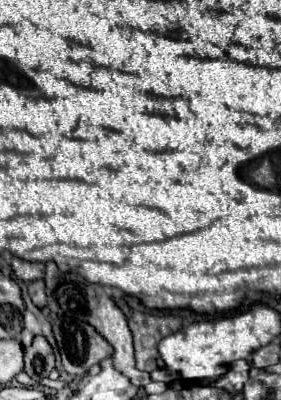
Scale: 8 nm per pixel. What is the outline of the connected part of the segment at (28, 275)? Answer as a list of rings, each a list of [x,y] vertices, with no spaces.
[[[13,258],[11,268],[13,268],[13,274],[15,274],[19,280],[23,280],[23,282],[41,280],[41,278],[43,278],[43,272],[45,272],[45,264],[25,262],[25,260],[19,260],[19,258]]]

